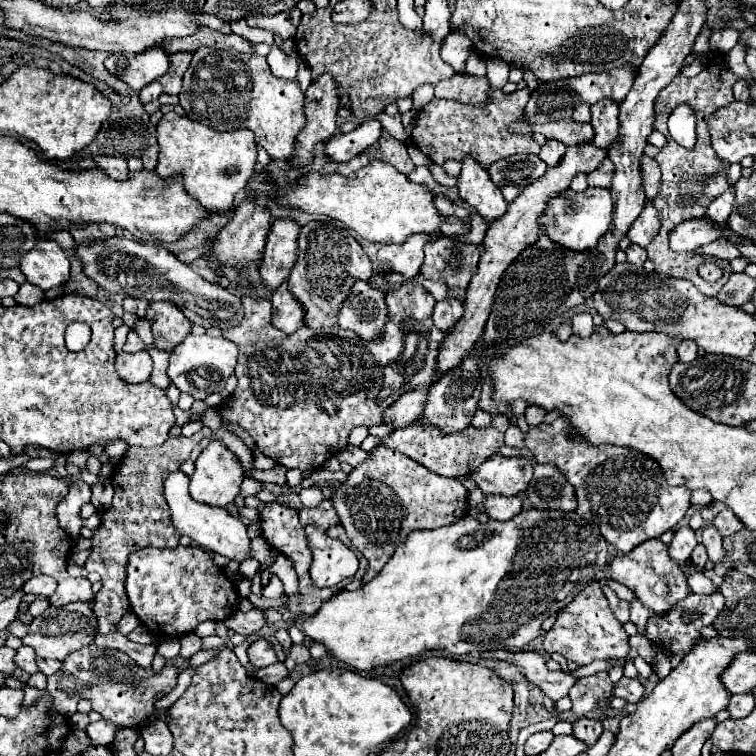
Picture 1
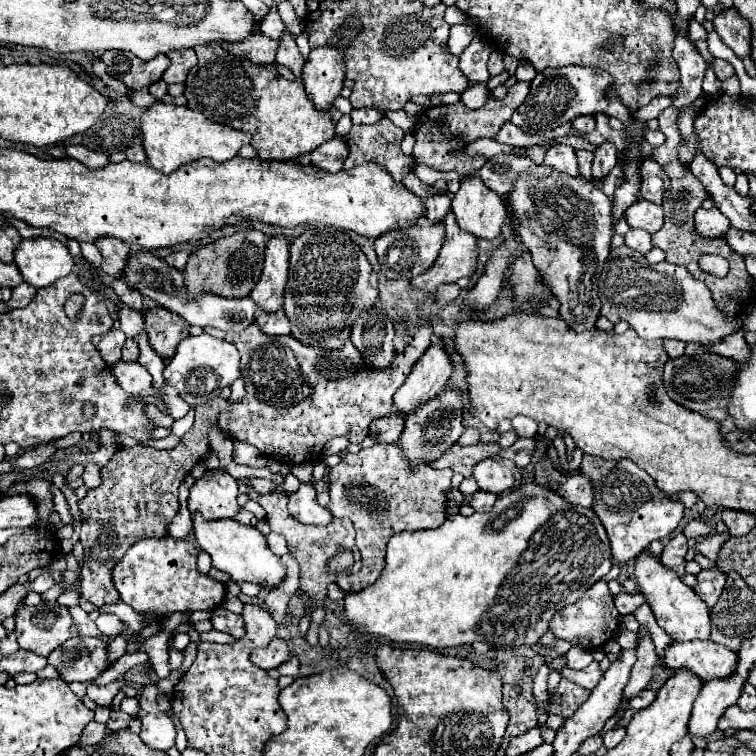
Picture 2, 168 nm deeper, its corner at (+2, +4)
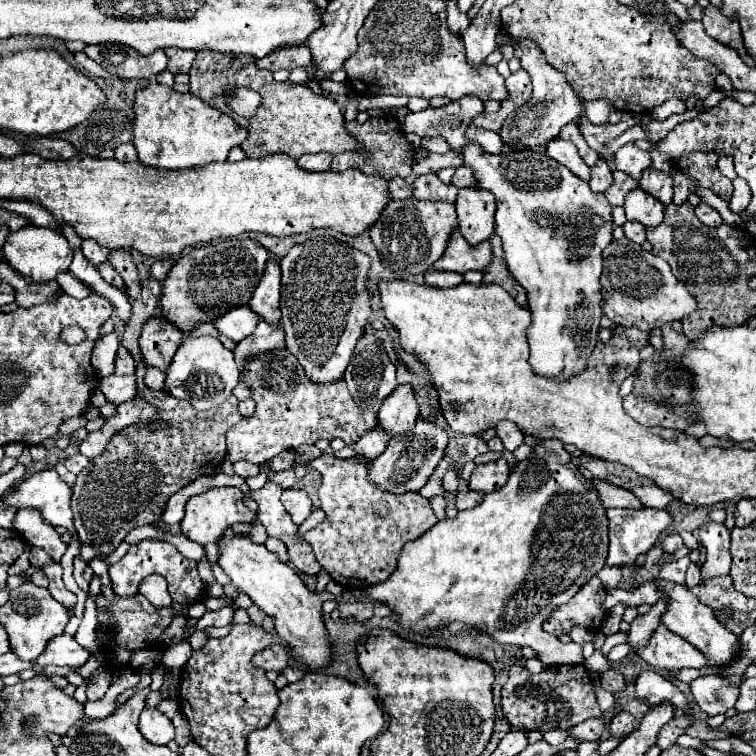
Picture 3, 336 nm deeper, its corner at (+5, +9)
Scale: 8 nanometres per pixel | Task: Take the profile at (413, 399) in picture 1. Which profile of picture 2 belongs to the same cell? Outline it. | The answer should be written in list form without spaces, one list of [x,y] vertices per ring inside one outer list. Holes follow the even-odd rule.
[[[391,413],[371,423],[369,435],[375,437],[375,443],[397,443],[403,425],[405,425],[405,417],[399,413]]]

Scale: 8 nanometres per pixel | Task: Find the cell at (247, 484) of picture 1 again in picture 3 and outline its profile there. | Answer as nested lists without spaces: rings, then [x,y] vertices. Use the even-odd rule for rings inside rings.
[[[286,470],[286,472],[272,472],[268,480],[274,482],[274,484],[278,484],[280,488],[292,488],[292,486],[296,486],[294,470]]]

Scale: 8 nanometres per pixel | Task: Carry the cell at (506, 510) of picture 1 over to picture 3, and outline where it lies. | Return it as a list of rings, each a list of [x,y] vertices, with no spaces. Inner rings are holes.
[[[462,488],[458,494],[456,494],[456,508],[458,510],[470,510],[474,506],[478,506],[482,502],[484,494],[482,492],[474,492],[474,490],[468,490],[468,488]]]

